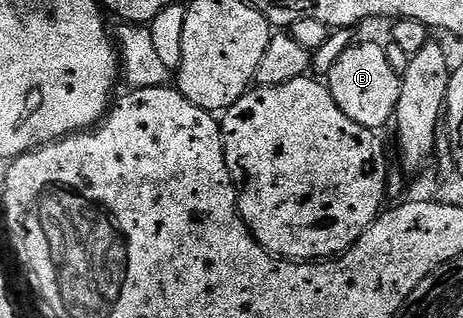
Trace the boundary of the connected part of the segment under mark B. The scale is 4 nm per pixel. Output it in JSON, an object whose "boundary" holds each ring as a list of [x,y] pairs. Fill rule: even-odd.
{"boundary":[[[371,41],[352,43],[337,63],[333,63],[331,72],[326,74],[325,84],[331,90],[333,99],[353,123],[366,129],[382,130],[382,125],[392,124],[395,108],[399,102],[400,74],[389,67],[388,50],[374,45]]]}

